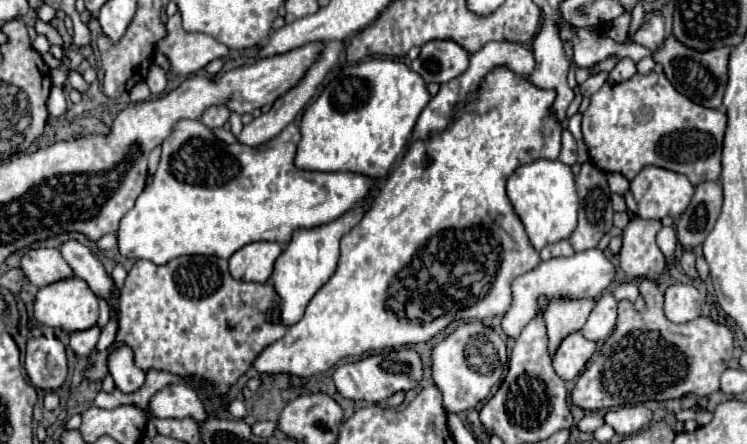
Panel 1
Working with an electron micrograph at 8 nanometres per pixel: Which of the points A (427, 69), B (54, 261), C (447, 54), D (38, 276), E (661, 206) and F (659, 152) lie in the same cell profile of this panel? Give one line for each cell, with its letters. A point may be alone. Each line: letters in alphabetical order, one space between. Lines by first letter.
A C
B D
E
F

